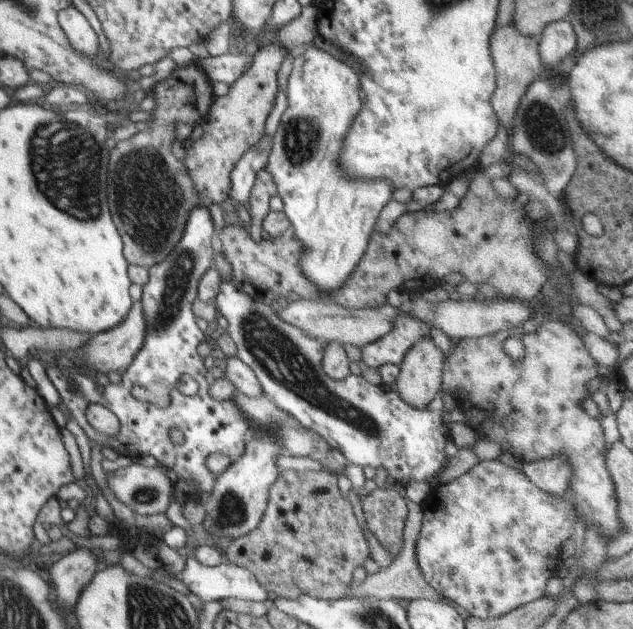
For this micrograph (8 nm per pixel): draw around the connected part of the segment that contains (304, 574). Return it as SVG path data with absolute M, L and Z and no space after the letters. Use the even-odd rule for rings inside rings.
M282 469L281 476L271 486L267 510L261 524L247 536L232 539L225 559L235 566L251 570L259 582L271 593L271 599L301 598L302 594L315 596L317 599L345 598L351 592L353 574L357 574L357 566L365 566L369 562L369 544L361 530L361 518L357 518L357 510L353 510L353 502L345 494L341 494L341 486L337 486L337 475L327 470Z

